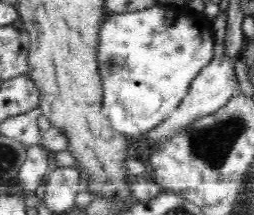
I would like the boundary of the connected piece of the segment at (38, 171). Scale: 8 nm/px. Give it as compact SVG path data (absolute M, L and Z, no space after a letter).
M39 145L27 146L26 160L18 171L19 190L35 194L37 188L42 184L42 180L47 178L49 169L49 159L47 150Z

